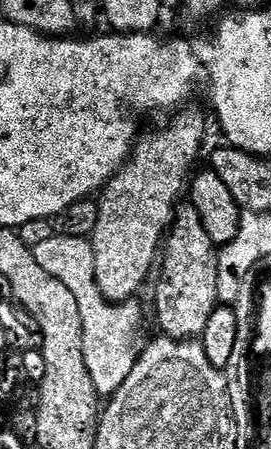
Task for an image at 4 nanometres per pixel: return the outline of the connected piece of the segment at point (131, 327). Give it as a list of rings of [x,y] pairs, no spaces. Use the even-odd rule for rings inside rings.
[[[60,237],[48,239],[46,243],[33,246],[37,263],[49,271],[53,279],[61,279],[69,287],[73,299],[77,299],[77,311],[81,311],[83,324],[83,354],[85,367],[89,367],[89,379],[97,387],[100,398],[110,399],[129,379],[129,371],[137,363],[141,352],[139,332],[143,329],[143,309],[138,300],[132,299],[122,303],[107,301],[97,287],[95,278],[95,260],[93,247],[86,237]]]

